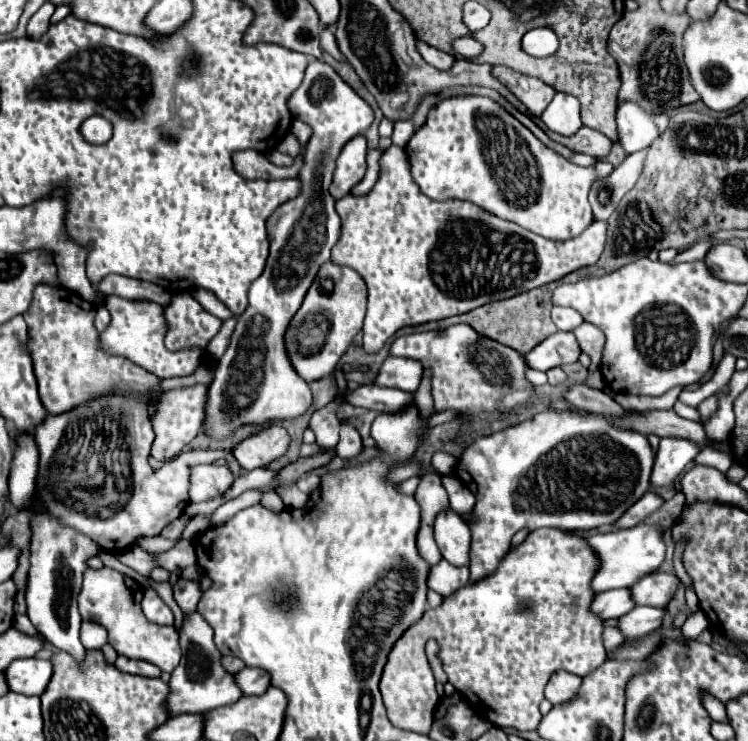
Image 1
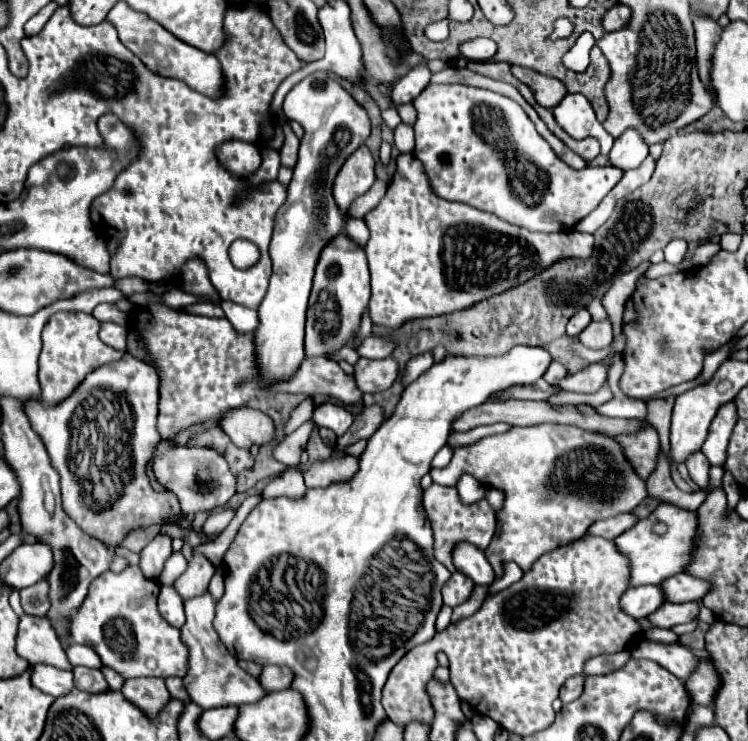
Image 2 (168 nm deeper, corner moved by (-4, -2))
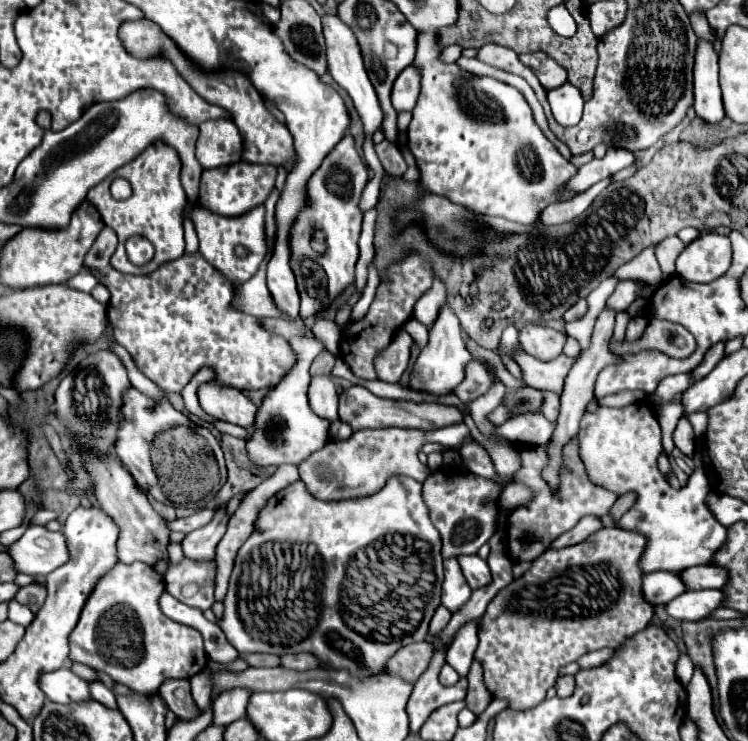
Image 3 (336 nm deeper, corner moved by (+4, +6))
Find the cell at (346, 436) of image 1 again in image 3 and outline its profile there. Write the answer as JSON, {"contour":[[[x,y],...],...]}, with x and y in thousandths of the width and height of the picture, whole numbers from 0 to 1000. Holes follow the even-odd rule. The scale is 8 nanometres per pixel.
{"contour":[[[441,506],[417,509],[417,517],[412,522],[412,538],[417,555],[425,563],[436,568],[452,568],[452,528]]]}

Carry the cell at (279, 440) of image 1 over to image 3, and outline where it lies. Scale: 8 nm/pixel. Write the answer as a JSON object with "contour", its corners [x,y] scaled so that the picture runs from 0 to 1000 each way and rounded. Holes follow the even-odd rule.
{"contour":[[[278,514],[265,525],[265,538],[267,538],[267,549],[289,565],[297,565],[329,579],[342,571],[345,549],[321,528],[291,522],[286,514]]]}

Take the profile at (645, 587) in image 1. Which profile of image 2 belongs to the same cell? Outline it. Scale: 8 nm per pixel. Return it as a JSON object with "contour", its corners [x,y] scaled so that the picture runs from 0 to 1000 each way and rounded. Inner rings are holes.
{"contour":[[[920,773],[901,776],[885,787],[890,808],[898,814],[917,814],[917,811],[939,811],[939,806],[949,798],[949,789],[941,781],[925,779]]]}

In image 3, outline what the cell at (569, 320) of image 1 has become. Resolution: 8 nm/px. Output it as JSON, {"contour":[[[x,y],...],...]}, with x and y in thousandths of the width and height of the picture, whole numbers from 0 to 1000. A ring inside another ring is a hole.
{"contour":[[[778,404],[778,406],[773,406],[770,412],[765,412],[757,422],[754,422],[754,433],[767,433],[767,430],[773,430],[773,428],[778,428],[781,422],[783,422],[783,417],[786,417],[786,412],[783,412],[783,406]]]}

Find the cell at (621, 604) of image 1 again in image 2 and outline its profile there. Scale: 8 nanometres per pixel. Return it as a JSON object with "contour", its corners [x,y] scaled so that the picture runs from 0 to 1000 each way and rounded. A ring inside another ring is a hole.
{"contour":[[[858,789],[858,792],[845,792],[832,803],[832,822],[845,833],[858,835],[874,827],[888,811],[890,803],[882,789]]]}

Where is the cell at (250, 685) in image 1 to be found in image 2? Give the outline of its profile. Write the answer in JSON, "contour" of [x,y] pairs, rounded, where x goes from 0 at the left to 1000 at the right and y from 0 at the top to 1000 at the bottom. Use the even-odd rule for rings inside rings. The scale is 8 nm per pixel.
{"contour":[[[356,897],[345,916],[356,927],[356,933],[377,933],[390,924],[393,908],[377,897]]]}

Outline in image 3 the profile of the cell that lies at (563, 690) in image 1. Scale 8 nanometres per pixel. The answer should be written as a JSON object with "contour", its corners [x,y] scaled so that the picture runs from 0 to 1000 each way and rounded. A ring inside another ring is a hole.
{"contour":[[[754,911],[754,914],[746,914],[746,922],[743,922],[743,933],[746,933],[746,941],[762,941],[767,935],[767,911]]]}

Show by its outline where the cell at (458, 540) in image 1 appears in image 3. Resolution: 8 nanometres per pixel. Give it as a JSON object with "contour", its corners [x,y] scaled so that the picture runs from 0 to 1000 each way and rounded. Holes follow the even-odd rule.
{"contour":[[[615,749],[612,760],[631,795],[639,795],[639,792],[647,792],[655,787],[655,781],[658,781],[655,768],[652,768],[650,757],[642,754],[642,749]]]}

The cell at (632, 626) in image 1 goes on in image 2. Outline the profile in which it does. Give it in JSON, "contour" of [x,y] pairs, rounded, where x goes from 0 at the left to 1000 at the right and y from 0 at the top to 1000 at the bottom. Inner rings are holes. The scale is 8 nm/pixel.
{"contour":[[[920,811],[920,814],[888,814],[874,830],[869,830],[869,841],[874,846],[888,846],[896,849],[906,841],[922,841],[933,833],[936,827],[936,814],[933,811]]]}

